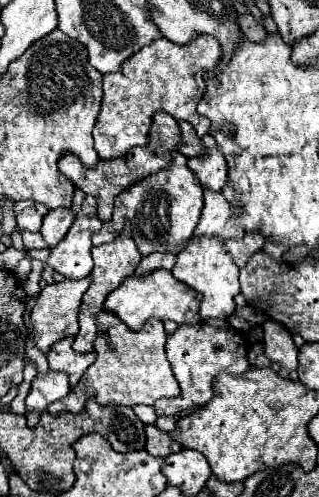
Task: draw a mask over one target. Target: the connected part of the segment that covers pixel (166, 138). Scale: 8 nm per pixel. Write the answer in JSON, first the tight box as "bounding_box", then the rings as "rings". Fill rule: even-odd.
{"bounding_box":[58,111,182,221],"rings":[[[158,111],[154,115],[154,123],[152,123],[152,129],[150,129],[150,143],[146,147],[134,147],[128,155],[118,157],[118,159],[98,161],[98,165],[94,169],[86,169],[74,155],[64,155],[58,161],[58,167],[60,167],[60,173],[66,175],[70,181],[74,181],[74,185],[78,189],[82,189],[86,195],[96,197],[96,201],[98,201],[98,217],[102,221],[110,221],[112,219],[112,209],[114,209],[114,199],[122,191],[130,189],[140,179],[146,179],[150,175],[156,175],[162,169],[170,167],[172,153],[178,151],[178,143],[182,143],[180,135],[182,135],[182,131],[180,131],[178,121],[172,115],[168,115],[164,111]]]}

